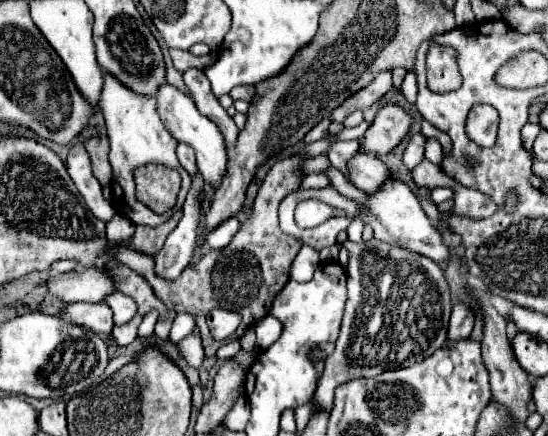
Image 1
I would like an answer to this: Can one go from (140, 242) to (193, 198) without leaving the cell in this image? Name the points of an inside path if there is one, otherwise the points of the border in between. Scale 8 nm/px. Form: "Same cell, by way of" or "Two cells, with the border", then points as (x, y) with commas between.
Two cells, with the border (154, 257), (158, 255), (158, 252), (164, 247), (168, 236), (178, 226), (178, 222), (182, 219), (182, 211)

